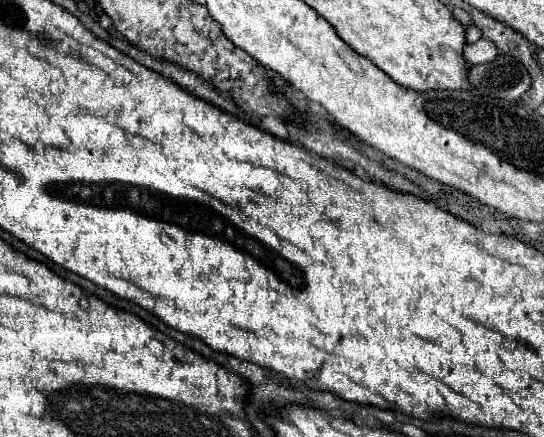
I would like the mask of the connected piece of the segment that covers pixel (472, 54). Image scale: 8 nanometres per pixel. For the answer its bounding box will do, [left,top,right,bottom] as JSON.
[463,39,499,65]

